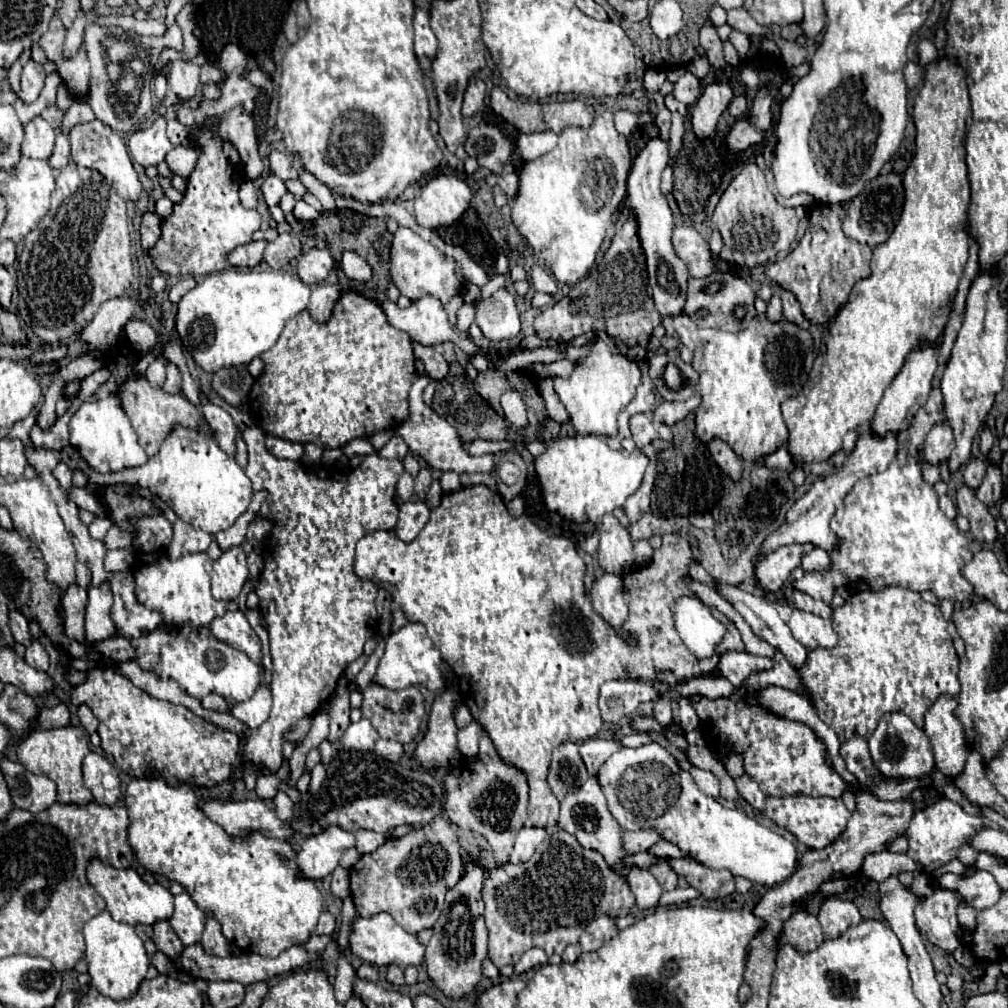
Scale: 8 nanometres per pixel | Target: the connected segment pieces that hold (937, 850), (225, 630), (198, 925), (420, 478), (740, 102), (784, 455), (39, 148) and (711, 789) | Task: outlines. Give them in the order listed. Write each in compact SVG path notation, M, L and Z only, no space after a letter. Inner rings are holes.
M943 797L939 803L917 811L915 817L911 819L911 823L907 827L907 839L909 839L907 855L913 857L915 861L919 861L927 871L933 871L939 865L951 861L963 843L971 841L975 831L983 827L983 819L985 819L983 813L969 815L961 809L961 805Z
M227 611L223 617L215 617L209 627L213 637L245 651L253 661L261 663L261 641L241 611Z
M181 893L175 895L175 911L169 923L183 945L193 945L201 939L205 927L205 913L197 907L189 893Z
M421 469L419 475L415 477L415 493L419 495L421 501L425 501L425 495L427 495L427 491L429 491L429 485L431 485L432 481L433 477L432 474L429 473L429 469Z
M743 95L739 97L733 97L733 101L729 103L729 113L735 117L735 119L741 119L747 115L747 99Z
M781 445L775 453L767 455L763 461L765 461L765 465L771 467L771 469L783 469L783 471L789 471L789 473L791 473L795 467L799 467L797 461L793 459L793 455L789 453L787 445Z
M35 117L29 123L25 123L23 129L25 137L21 143L21 153L31 159L49 159L55 145L53 127L43 117Z
M691 767L689 773L695 779L695 783L701 789L701 793L705 793L705 795L709 795L713 799L719 799L719 779L711 771L703 771L703 769Z

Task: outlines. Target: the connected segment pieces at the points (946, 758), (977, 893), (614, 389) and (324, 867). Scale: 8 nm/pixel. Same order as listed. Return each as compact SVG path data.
M939 697L927 711L927 737L933 745L935 769L947 777L963 771L969 757L969 745L963 737L963 727L955 717L957 701L953 697Z
M973 871L971 875L945 873L937 879L937 885L941 889L955 891L965 905L977 911L993 907L1001 897L1001 889L997 881L987 871Z
M597 339L591 345L591 353L575 363L575 369L569 379L553 379L555 391L569 413L569 421L579 435L603 435L615 437L617 435L617 415L619 411L629 405L635 397L635 389L641 383L641 371L635 361L613 355L605 341Z
M327 827L323 833L307 837L297 851L297 877L325 879L339 865L341 855L353 845L353 833L339 827Z

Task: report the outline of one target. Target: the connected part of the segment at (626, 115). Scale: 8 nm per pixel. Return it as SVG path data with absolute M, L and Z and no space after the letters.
M617 111L615 113L615 127L625 137L637 127L637 123L639 123L639 115L633 111Z

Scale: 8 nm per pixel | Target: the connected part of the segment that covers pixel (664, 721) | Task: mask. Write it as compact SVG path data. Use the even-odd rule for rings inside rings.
M655 703L655 707L653 707L653 717L659 721L659 725L663 725L663 727L667 727L667 725L671 725L671 705L669 703Z

